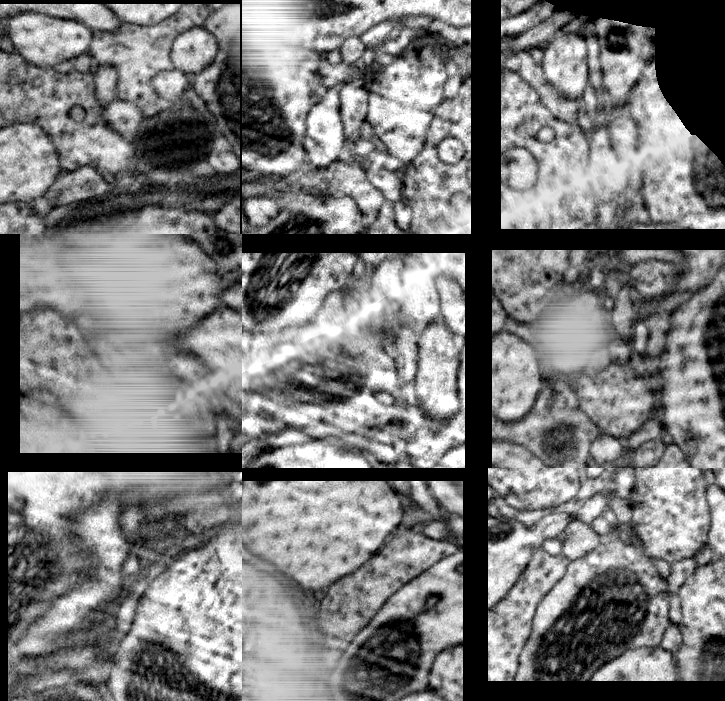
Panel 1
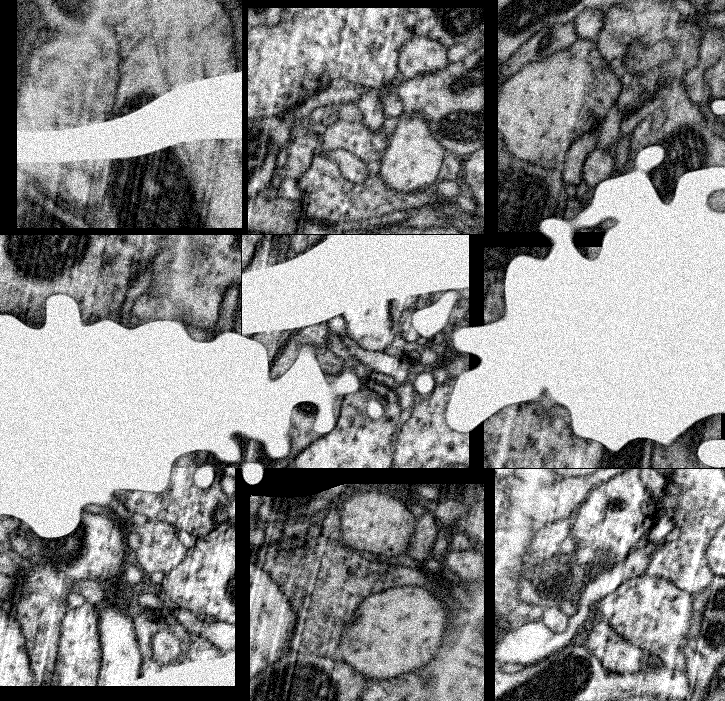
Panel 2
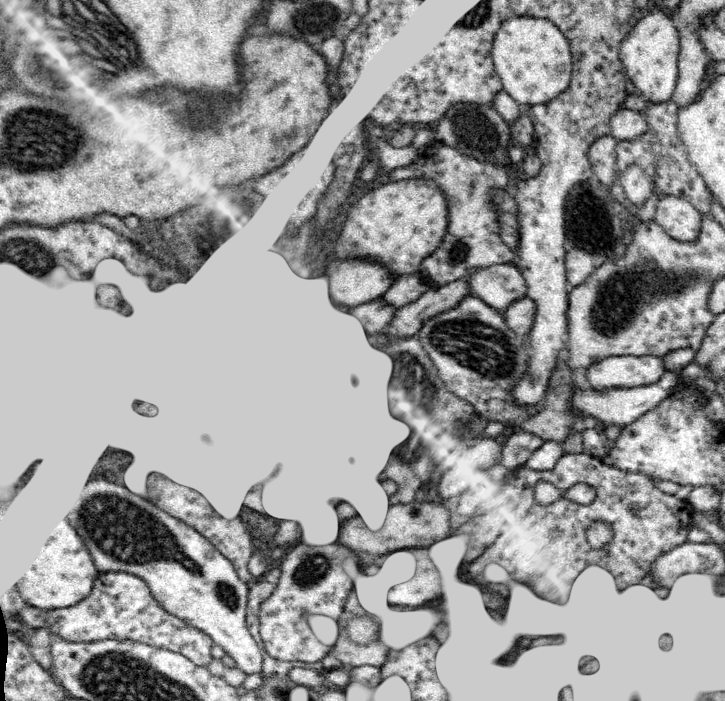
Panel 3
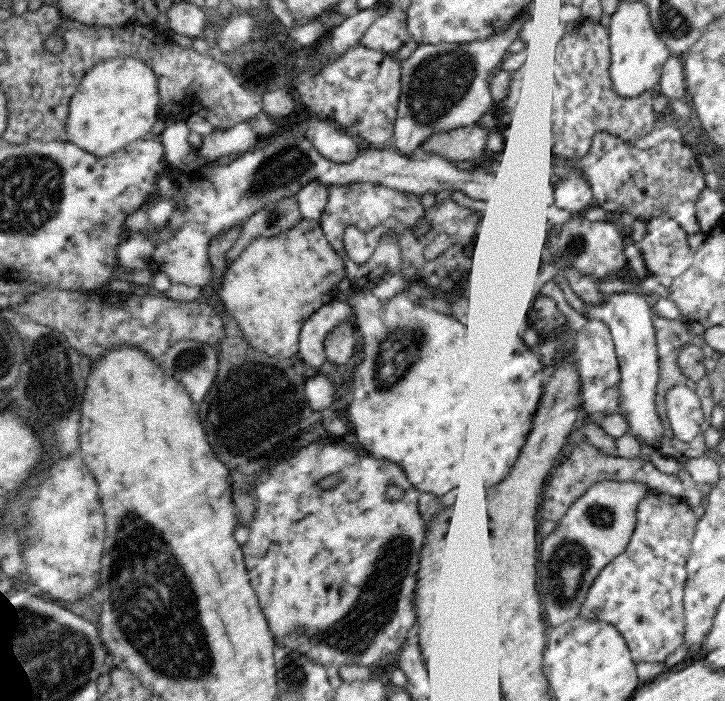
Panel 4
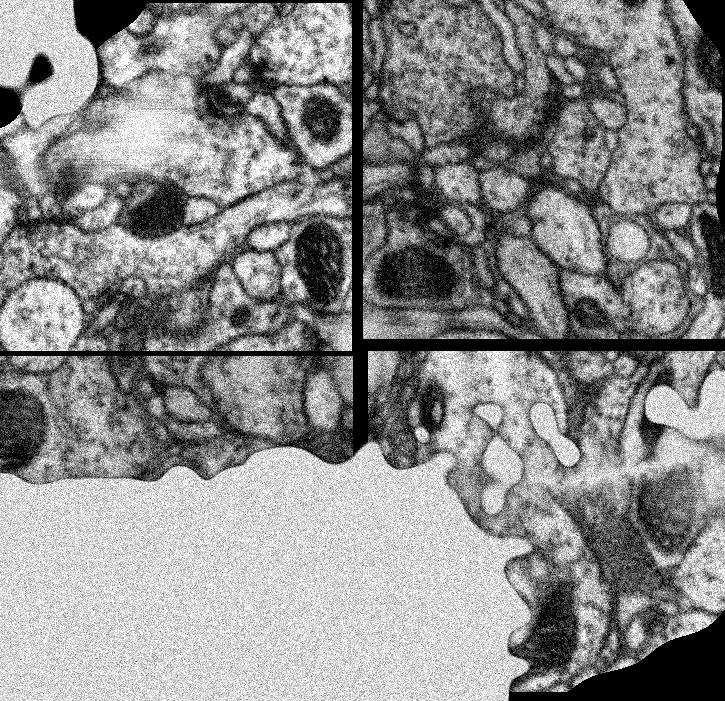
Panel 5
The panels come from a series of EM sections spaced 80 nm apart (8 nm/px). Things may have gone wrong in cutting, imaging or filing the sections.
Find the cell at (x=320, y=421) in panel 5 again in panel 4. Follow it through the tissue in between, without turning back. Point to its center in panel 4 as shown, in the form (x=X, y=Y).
(x=313, y=344)

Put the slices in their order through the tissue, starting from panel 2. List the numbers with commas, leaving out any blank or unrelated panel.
2, 4, 5, 3, 1

